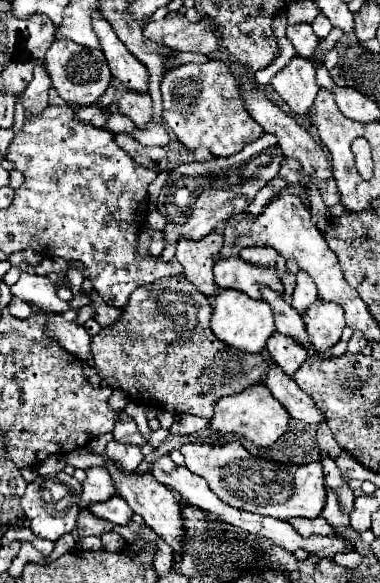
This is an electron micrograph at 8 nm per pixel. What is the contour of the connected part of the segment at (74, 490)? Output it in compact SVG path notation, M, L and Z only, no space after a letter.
M64 472L52 476L38 476L34 482L30 482L26 486L26 494L20 500L30 530L46 540L58 540L62 534L72 532L72 528L76 526L76 516L80 512L80 490L82 484Z

